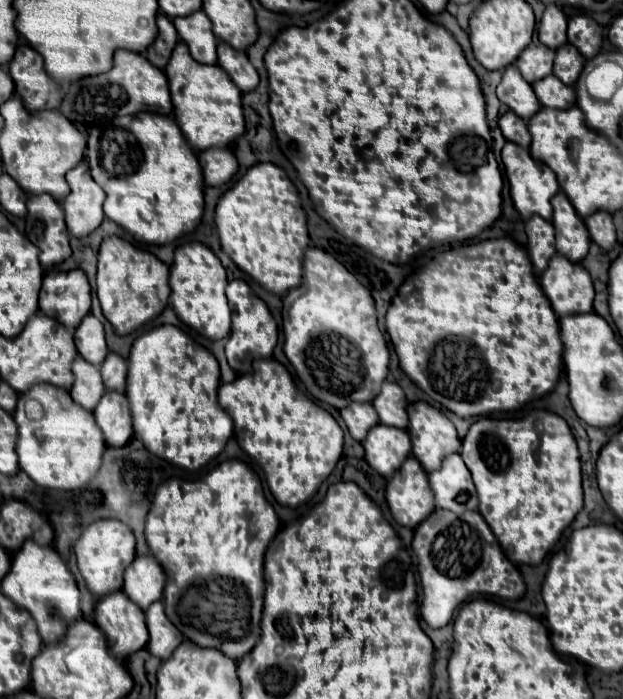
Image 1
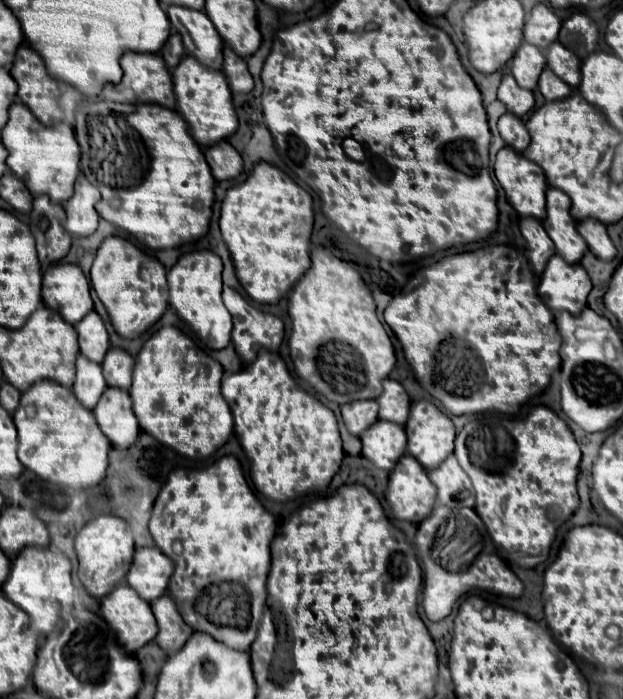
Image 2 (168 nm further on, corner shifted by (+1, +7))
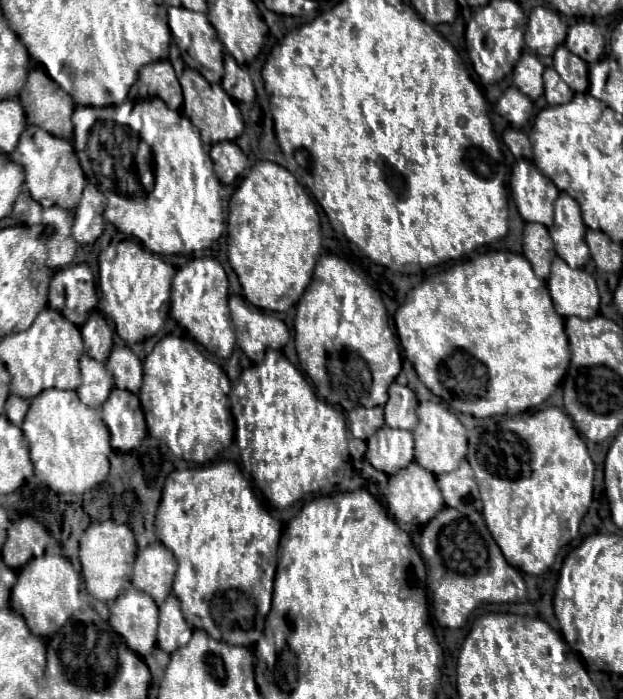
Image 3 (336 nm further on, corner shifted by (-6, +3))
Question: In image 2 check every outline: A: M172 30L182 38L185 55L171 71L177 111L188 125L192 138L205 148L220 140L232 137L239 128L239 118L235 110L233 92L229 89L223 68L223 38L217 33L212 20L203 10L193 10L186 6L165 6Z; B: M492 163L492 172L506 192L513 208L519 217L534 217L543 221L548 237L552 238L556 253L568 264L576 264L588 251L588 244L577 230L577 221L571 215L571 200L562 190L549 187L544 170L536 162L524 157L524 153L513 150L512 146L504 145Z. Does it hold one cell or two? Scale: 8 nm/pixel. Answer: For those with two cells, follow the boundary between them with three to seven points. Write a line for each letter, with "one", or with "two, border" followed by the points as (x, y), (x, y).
A: two, border (185, 53), (189, 53), (208, 68), (221, 71)
B: two, border (549, 187), (545, 194), (546, 213), (543, 220)

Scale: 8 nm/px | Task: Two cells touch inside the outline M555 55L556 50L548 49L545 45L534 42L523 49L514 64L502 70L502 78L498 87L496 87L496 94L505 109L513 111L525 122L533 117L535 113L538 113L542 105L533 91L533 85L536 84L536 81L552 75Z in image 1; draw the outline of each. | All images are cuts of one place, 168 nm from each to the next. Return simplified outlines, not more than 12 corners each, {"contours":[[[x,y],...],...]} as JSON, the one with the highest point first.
{"contours":[[[534,42],[514,64],[533,86],[552,75],[556,50]],[[515,64],[502,70],[496,94],[525,122],[542,108]]]}

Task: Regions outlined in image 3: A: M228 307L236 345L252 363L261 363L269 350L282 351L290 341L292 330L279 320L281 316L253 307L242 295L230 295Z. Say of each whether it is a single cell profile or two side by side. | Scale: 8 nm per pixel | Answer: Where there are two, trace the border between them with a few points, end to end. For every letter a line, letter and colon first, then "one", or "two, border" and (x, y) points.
A: one

